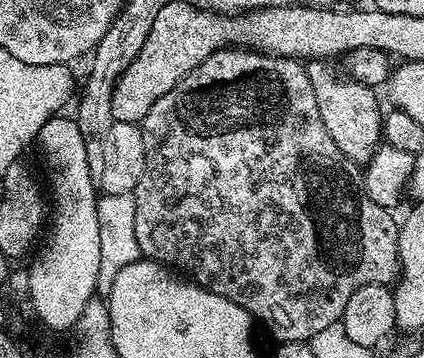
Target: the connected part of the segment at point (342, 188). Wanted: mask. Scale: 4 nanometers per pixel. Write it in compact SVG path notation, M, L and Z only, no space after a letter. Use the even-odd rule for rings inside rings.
M222 48L190 70L190 74L170 90L170 94L162 94L162 98L150 106L150 114L146 114L142 121L140 133L144 143L144 169L134 193L134 234L138 237L141 257L156 260L191 278L206 290L230 298L230 302L249 312L253 321L269 324L268 332L276 342L311 342L314 334L326 330L326 326L343 321L346 302L350 302L354 290L371 284L395 285L400 275L398 220L392 217L389 209L370 202L364 189L361 165L350 162L350 158L334 146L334 138L326 134L322 114L318 114L318 102L314 102L314 86L310 86L307 67L301 61L253 52L251 48Z

